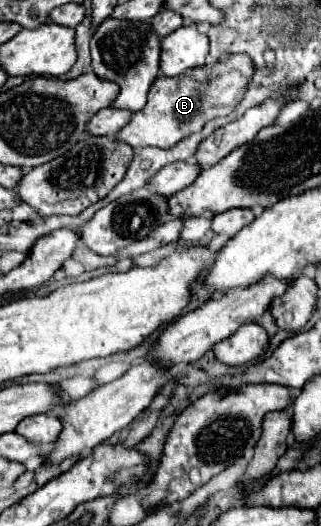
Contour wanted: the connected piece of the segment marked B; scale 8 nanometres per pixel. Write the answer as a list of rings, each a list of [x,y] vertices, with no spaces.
[[[241,53],[241,55],[229,55],[227,61],[217,63],[209,75],[205,75],[203,67],[189,69],[179,77],[159,75],[149,89],[147,105],[141,111],[133,113],[131,121],[113,139],[127,143],[133,149],[141,147],[167,149],[177,141],[181,141],[183,137],[201,131],[203,125],[213,117],[229,115],[235,109],[235,105],[243,99],[251,73],[253,73],[251,59],[247,59]]]

